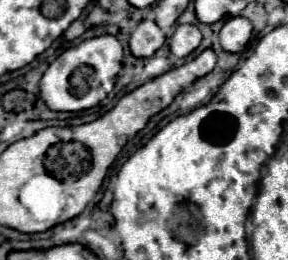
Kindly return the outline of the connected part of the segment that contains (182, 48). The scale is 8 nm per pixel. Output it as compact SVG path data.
M179 25L169 39L169 49L175 57L187 57L201 43L201 31L195 25Z

